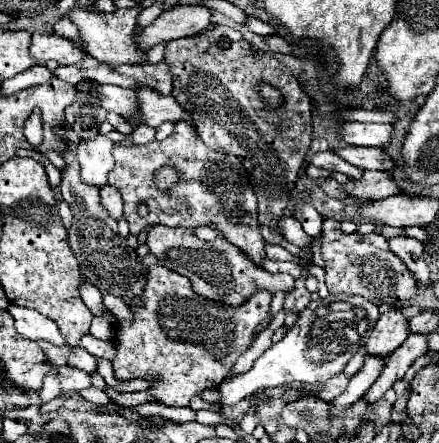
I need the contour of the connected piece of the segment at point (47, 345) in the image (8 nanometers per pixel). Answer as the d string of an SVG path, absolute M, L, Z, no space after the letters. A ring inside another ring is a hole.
M37 340L37 344L41 346L43 352L49 354L47 358L49 358L55 366L57 366L57 364L59 364L59 366L61 366L61 364L67 364L67 354L69 354L71 348L67 348L67 346L53 346L51 342L45 342L45 340Z

